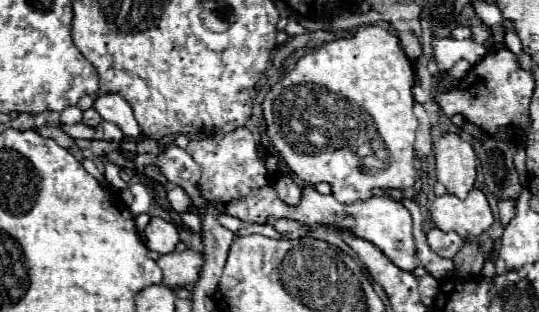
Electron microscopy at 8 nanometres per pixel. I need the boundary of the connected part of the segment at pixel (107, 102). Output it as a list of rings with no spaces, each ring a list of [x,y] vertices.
[[[118,94],[98,96],[94,102],[94,108],[98,110],[98,114],[104,120],[118,124],[118,128],[124,132],[124,136],[138,138],[142,134],[136,118],[132,114],[132,108],[128,106],[128,102],[122,96],[118,96]]]

